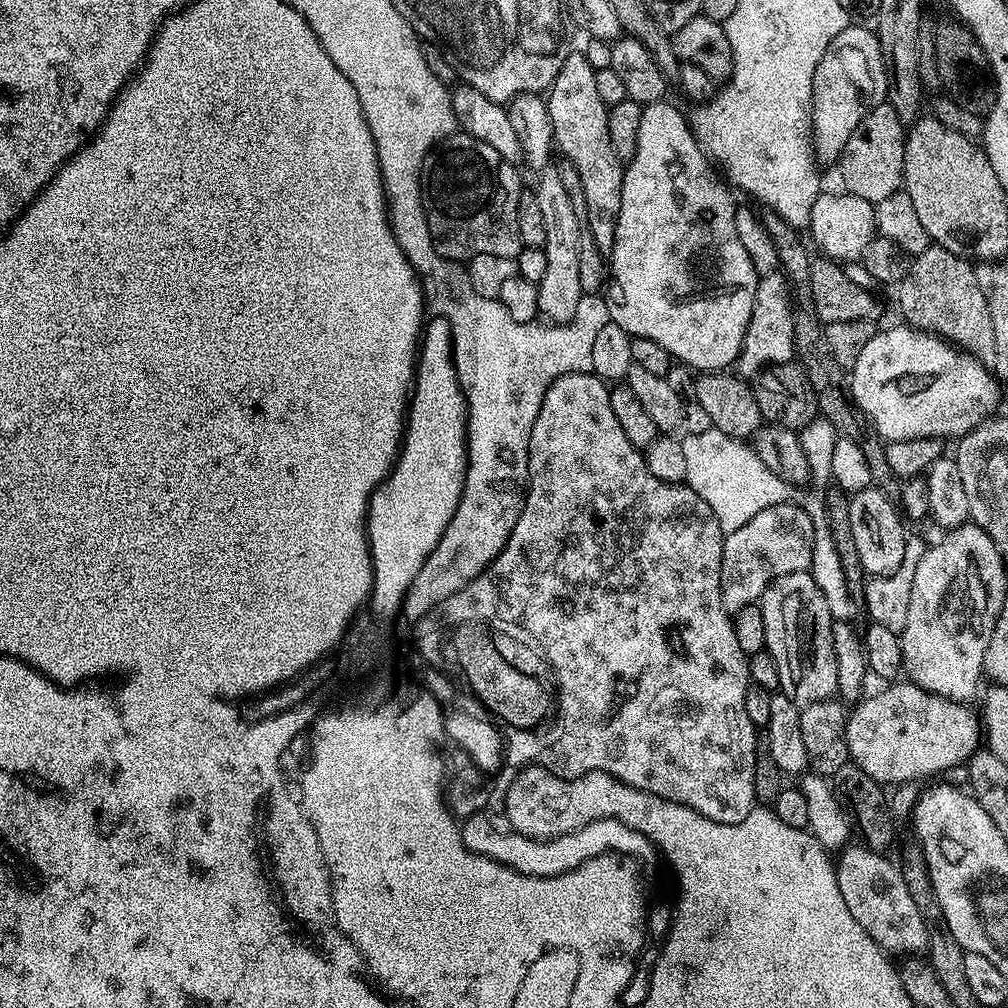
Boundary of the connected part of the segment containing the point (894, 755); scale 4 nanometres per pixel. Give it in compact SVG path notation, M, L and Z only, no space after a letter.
M892 682L881 692L865 695L847 713L844 721L844 737L851 763L857 764L870 778L882 786L904 784L907 780L920 780L923 776L936 776L947 768L956 768L972 759L982 744L982 720L968 709L967 703L950 700L927 692L911 682Z

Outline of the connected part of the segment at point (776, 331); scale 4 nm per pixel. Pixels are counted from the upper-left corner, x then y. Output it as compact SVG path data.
M777 270L756 281L754 310L746 338L742 338L742 350L734 365L735 371L744 378L755 378L774 364L789 363L795 357L793 294L788 277Z

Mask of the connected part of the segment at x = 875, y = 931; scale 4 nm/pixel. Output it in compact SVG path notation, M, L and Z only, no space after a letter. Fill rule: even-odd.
M867 846L852 847L845 847L839 853L840 861L837 859L834 867L838 890L842 890L842 902L846 902L846 910L854 914L854 922L858 922L858 926L862 926L862 930L866 930L885 953L923 953L928 946L927 928L899 867L893 862L891 864L887 855L871 852Z

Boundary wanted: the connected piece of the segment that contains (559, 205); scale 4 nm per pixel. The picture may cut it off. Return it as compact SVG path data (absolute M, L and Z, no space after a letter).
M549 166L538 174L540 185L534 188L538 198L538 206L542 209L542 218L546 225L546 274L538 285L538 306L540 316L554 324L567 324L574 318L578 310L578 302L585 295L582 282L578 282L578 250L582 246L582 217L574 210L574 202L570 202L570 194L566 194L566 186L562 186L560 168Z

